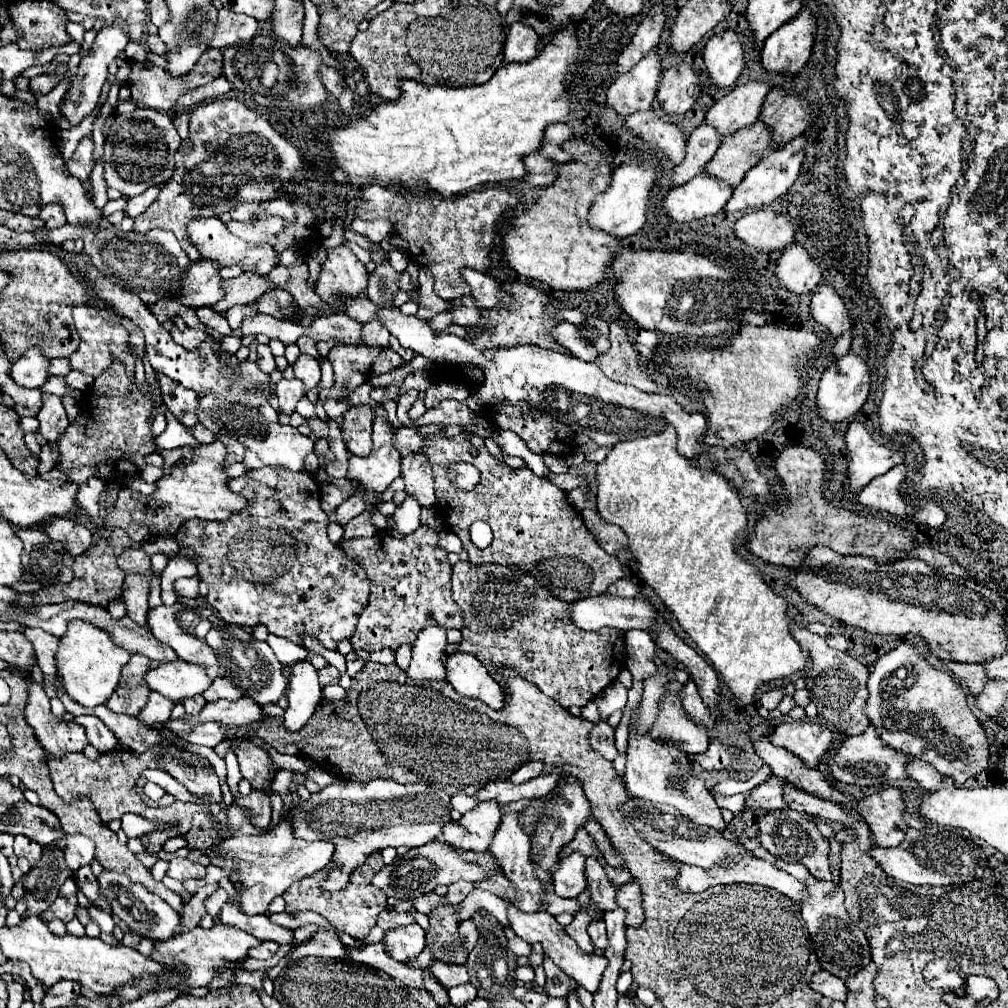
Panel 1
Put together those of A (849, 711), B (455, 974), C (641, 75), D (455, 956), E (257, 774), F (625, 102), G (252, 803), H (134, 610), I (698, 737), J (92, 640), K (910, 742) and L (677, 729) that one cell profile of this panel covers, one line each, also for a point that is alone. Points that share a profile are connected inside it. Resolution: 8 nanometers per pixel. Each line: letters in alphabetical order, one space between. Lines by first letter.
A
B
C F
D
E
G
H
I L
J
K

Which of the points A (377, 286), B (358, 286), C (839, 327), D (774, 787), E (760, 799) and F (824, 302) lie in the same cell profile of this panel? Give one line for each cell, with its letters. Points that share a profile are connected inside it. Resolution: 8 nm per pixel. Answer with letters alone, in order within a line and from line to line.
A
B
C F
D E

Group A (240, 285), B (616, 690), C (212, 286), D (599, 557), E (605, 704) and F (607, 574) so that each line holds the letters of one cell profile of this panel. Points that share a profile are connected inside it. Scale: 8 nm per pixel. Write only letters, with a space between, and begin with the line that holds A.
A
B E
C
D F

